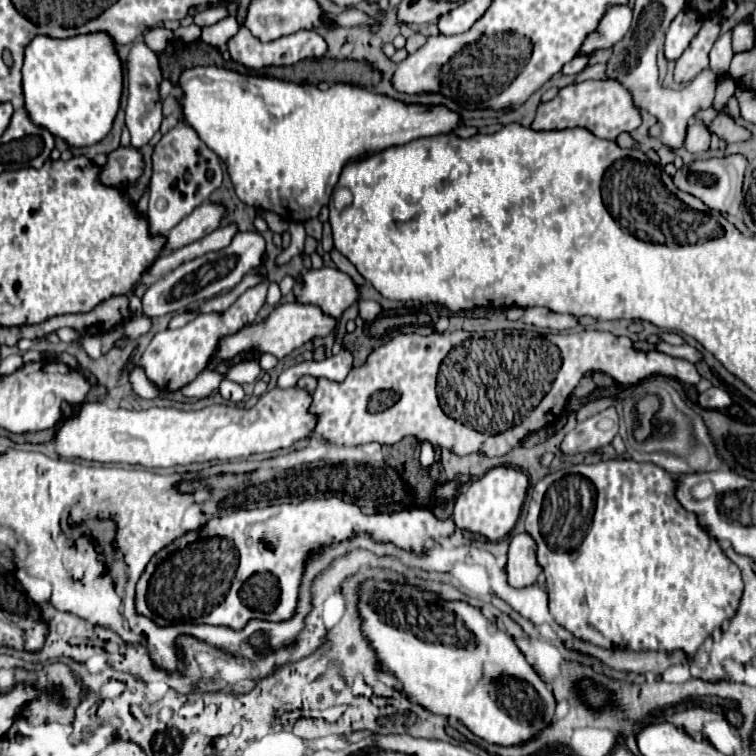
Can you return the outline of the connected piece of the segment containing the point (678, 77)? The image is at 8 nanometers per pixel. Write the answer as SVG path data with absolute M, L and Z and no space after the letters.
M707 18L699 30L699 34L691 40L691 44L687 46L687 50L681 54L681 58L677 60L675 66L675 82L679 84L687 84L691 82L701 70L705 70L709 66L709 50L713 46L713 42L719 36L719 28L721 22L719 18Z

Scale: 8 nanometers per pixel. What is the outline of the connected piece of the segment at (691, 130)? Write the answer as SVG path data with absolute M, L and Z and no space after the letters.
M691 118L689 126L687 126L685 148L689 152L701 152L701 150L707 150L709 148L709 140L711 140L709 126L705 122L701 122L699 118Z

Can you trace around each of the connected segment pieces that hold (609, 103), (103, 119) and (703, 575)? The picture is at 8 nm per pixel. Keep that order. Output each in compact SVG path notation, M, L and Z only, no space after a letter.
M585 80L579 84L567 84L553 100L541 102L533 120L533 130L565 130L581 126L599 138L617 140L621 132L631 132L639 124L639 106L635 106L635 100L625 86L619 86L615 80Z
M79 34L75 38L35 36L25 50L23 96L31 120L71 146L103 140L117 116L123 92L123 64L111 34Z
M603 460L599 464L575 464L567 466L561 472L551 472L543 480L539 480L533 488L533 496L529 502L527 518L525 518L525 530L535 538L537 542L537 560L547 576L547 592L549 592L549 612L555 618L555 622L569 632L573 632L577 638L583 638L587 642L593 642L603 648L627 648L627 650L683 650L689 656L693 656L707 634L713 632L723 620L729 620L741 600L743 594L743 580L739 568L723 554L719 542L709 536L709 532L699 524L697 514L685 512L685 508L677 502L675 490L679 486L679 480L651 464L651 462L635 462L635 460Z

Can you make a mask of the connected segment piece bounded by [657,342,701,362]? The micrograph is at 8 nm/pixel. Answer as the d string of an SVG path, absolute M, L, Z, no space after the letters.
M659 342L659 344L657 344L657 350L659 350L659 352L663 352L663 354L669 354L669 356L675 356L675 358L689 360L689 362L699 362L699 360L701 360L701 354L699 354L693 346L687 346L687 344L671 346L671 344Z

